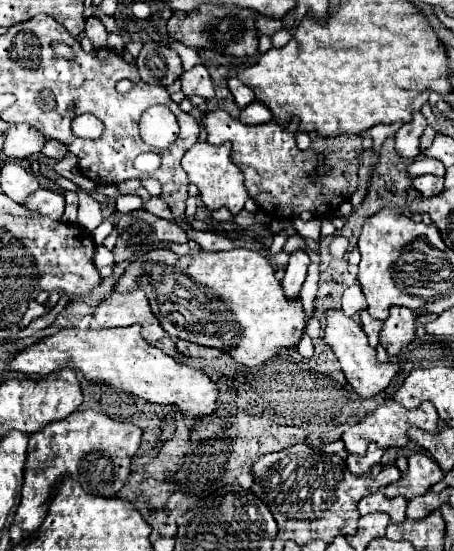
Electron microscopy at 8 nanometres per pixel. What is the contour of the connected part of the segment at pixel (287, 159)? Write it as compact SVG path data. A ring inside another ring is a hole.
M213 110L203 116L203 126L209 144L223 144L227 140L233 144L233 162L245 174L249 196L263 212L275 214L275 218L295 218L303 210L315 216L329 216L357 190L357 156L363 150L361 136L317 136L311 144L313 150L299 150L295 134L277 126L275 120L247 126L231 118L225 110Z

